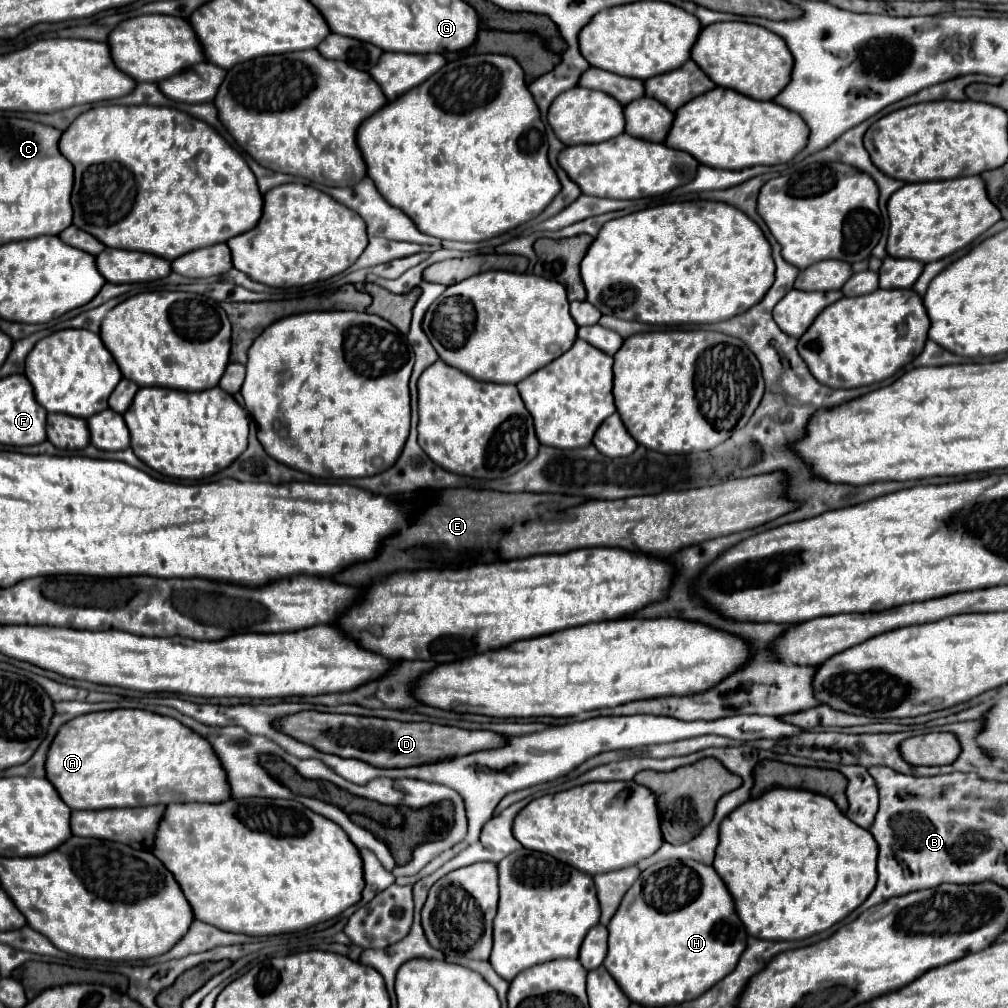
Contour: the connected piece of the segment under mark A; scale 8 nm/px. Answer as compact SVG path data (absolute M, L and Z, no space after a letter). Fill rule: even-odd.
M114 709L114 711L98 711L98 713L88 713L88 715L78 715L72 721L64 723L64 727L58 729L54 741L50 743L50 749L46 753L46 779L54 783L54 789L58 791L60 799L64 799L64 803L70 809L106 809L106 807L142 807L142 805L170 805L170 803L192 803L192 801L200 801L200 803L220 803L230 799L230 787L226 783L226 773L222 769L220 763L216 763L216 755L212 751L212 747L204 741L204 737L200 737L198 733L192 733L188 727L180 725L176 719L172 717L164 717L164 715L156 715L150 711L142 711L142 709Z

